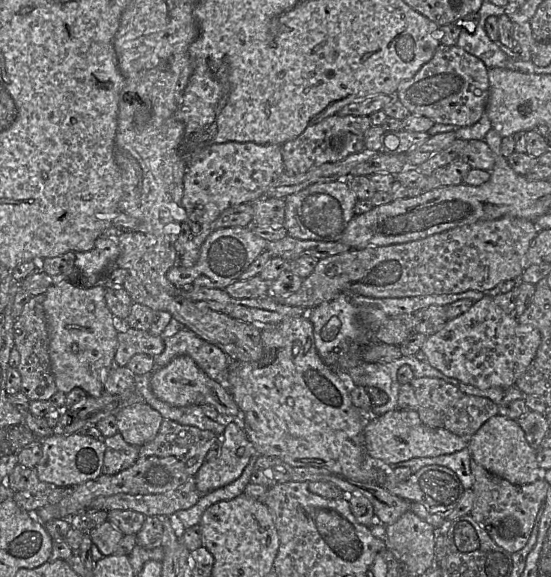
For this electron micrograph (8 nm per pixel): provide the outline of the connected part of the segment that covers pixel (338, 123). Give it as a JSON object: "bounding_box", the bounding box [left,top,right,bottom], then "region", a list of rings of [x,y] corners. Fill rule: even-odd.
{"bounding_box":[281,115,371,175],"region":[[[331,115],[308,125],[295,139],[281,145],[284,171],[289,175],[305,173],[325,163],[338,162],[364,149],[364,134],[371,127],[369,116]]]}

